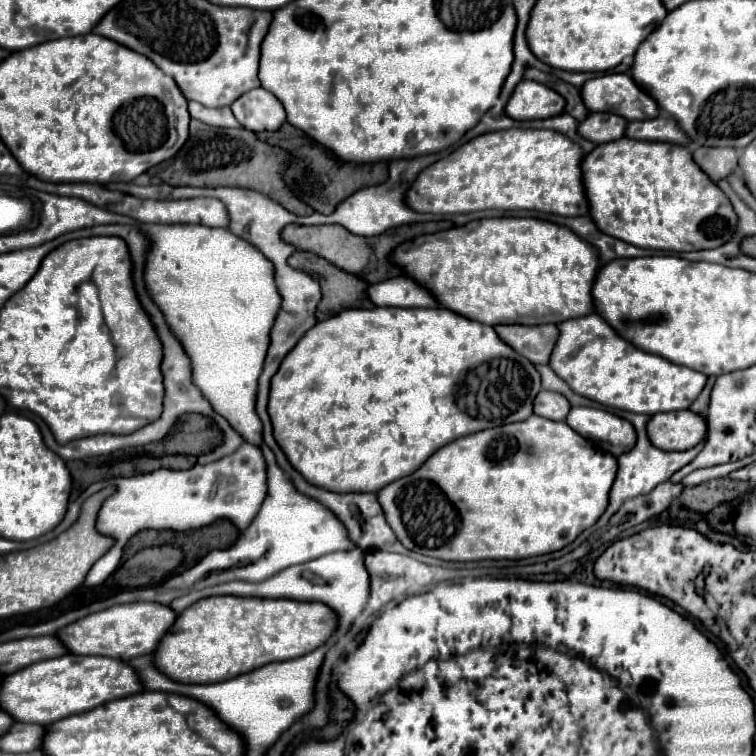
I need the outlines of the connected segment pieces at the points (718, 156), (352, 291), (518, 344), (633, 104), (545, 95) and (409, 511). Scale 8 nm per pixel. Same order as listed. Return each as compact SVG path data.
M696 148L694 162L704 170L712 180L726 178L736 166L738 152L734 148Z
M294 252L288 258L288 264L312 274L320 282L322 302L316 310L318 320L326 320L344 308L372 308L372 302L366 296L368 286L362 284L360 278L348 276L332 264L326 264L326 260L320 260L320 256L312 252Z
M556 324L496 326L496 334L532 364L548 364L548 354L556 344Z
M606 74L588 80L580 88L584 106L590 112L612 112L626 120L648 120L660 110L628 74Z
M522 80L516 84L506 104L506 116L514 120L552 118L562 114L564 104L564 98L548 86L532 80Z
M532 414L528 420L522 420L516 424L504 424L498 428L488 428L484 432L476 432L472 436L464 436L460 440L454 440L452 444L446 444L444 448L436 450L416 472L382 488L376 494L376 498L384 512L388 526L394 530L396 538L402 542L402 546L412 552L448 560L448 562L468 562L468 560L486 560L486 558L490 558L490 560L502 560L502 558L520 560L520 558L540 556L540 554L560 550L560 548L568 546L570 542L574 542L580 532L590 528L602 516L602 512L608 504L608 488L612 488L612 476L616 476L616 458L614 456L598 450L592 442L578 436L572 428L568 428L566 422L556 424L552 420L544 420L536 414Z

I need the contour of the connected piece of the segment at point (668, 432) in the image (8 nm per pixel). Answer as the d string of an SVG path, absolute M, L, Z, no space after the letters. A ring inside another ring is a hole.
M690 410L664 412L648 420L646 432L660 450L688 450L706 436L706 422Z

